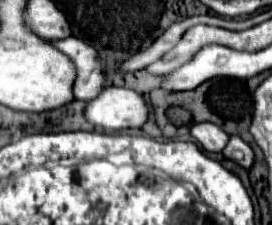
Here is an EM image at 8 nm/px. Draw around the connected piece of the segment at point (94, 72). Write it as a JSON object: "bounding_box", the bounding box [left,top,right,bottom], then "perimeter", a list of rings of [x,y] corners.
{"bounding_box":[51,37,105,101],"perimeter":[[[77,37],[55,39],[51,41],[51,45],[61,53],[65,53],[75,65],[75,71],[77,71],[77,77],[73,83],[75,99],[89,101],[95,95],[99,95],[101,89],[105,87],[105,75],[97,59],[97,51]]]}

